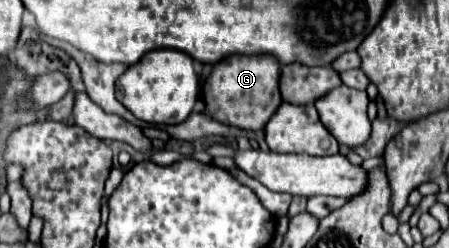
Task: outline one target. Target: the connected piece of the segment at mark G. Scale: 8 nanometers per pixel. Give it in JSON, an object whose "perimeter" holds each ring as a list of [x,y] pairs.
{"perimeter":[[[232,54],[212,66],[212,72],[206,78],[202,92],[204,92],[206,112],[214,120],[244,130],[262,130],[282,104],[280,62],[270,54],[258,54],[258,56]]]}

